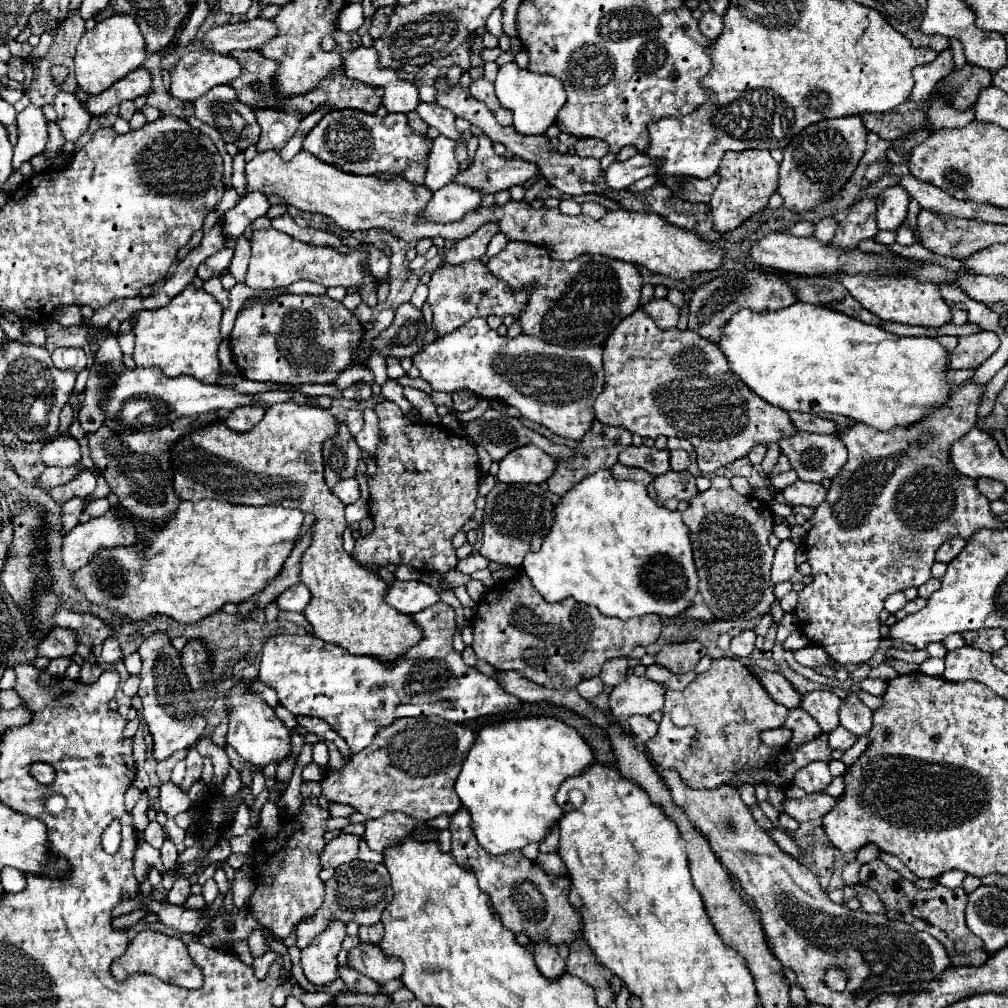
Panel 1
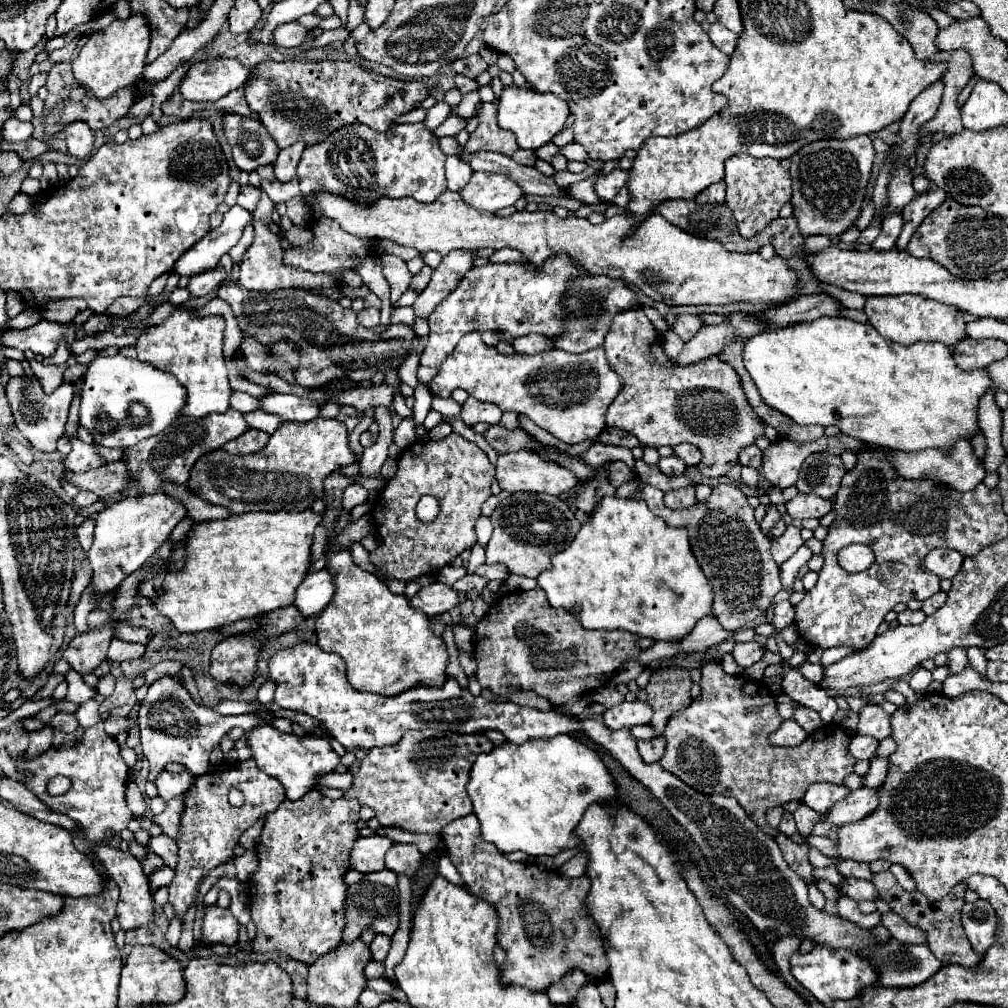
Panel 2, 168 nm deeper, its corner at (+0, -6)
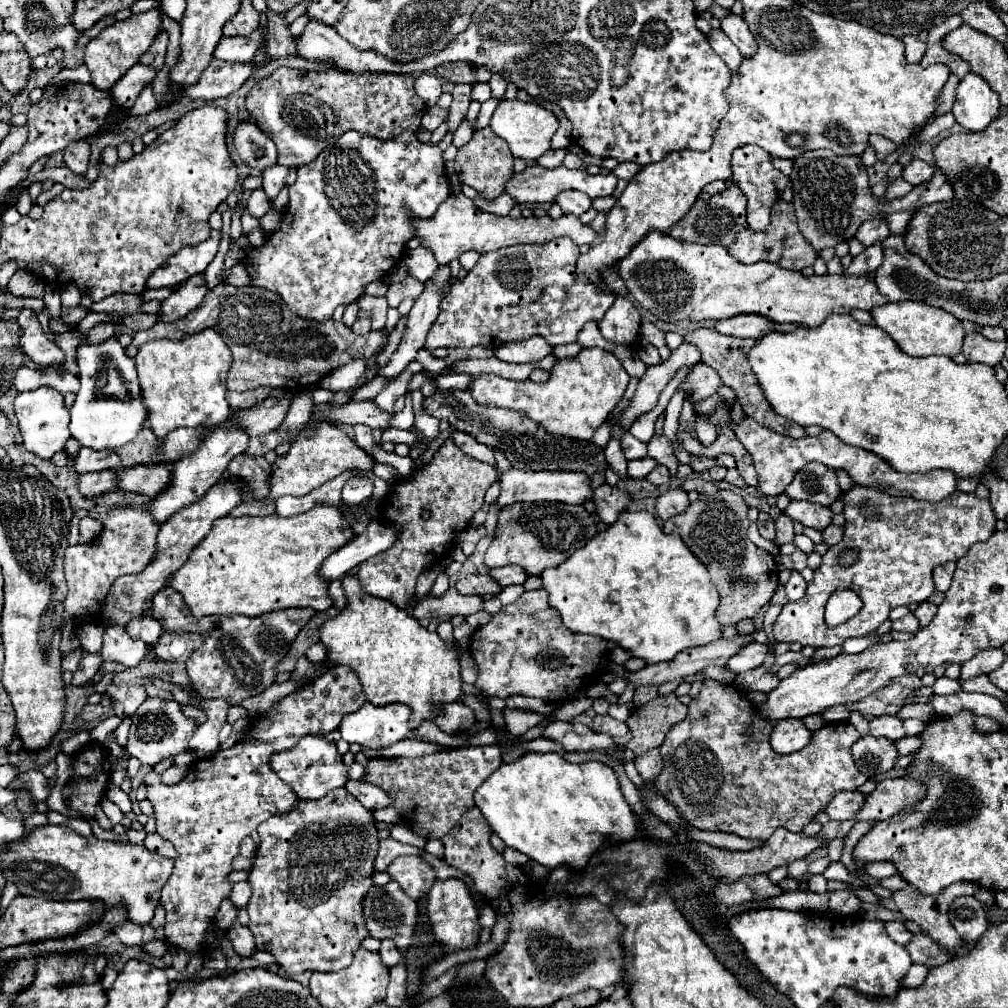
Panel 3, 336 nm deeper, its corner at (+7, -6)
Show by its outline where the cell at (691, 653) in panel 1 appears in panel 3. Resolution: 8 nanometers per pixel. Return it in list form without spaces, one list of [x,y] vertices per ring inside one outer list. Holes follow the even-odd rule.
[[[674,693],[656,697],[650,703],[636,707],[626,719],[634,737],[624,745],[624,749],[630,749],[634,757],[638,757],[654,747],[660,747],[666,733],[678,721],[684,721],[686,713],[688,707],[682,705]]]

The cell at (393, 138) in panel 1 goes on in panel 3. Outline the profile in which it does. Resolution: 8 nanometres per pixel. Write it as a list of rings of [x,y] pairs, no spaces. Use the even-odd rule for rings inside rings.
[[[346,131],[334,145],[326,147],[312,163],[298,167],[298,179],[288,187],[290,189],[290,203],[288,209],[282,217],[282,225],[276,233],[272,233],[268,237],[268,241],[264,241],[260,247],[250,247],[250,263],[246,267],[248,275],[250,275],[250,285],[254,287],[262,287],[266,291],[272,291],[276,295],[282,297],[282,301],[292,309],[292,313],[298,313],[298,317],[306,319],[306,321],[328,321],[332,319],[332,313],[338,305],[350,305],[354,301],[358,301],[358,297],[364,293],[366,285],[372,281],[382,279],[384,275],[388,275],[398,263],[400,257],[404,257],[406,253],[406,243],[414,237],[414,227],[412,227],[412,219],[430,219],[438,205],[452,193],[448,175],[444,171],[444,159],[442,159],[442,149],[438,145],[430,145],[430,143],[420,143],[416,139],[416,133],[406,131],[400,133],[396,139],[390,141],[380,141],[374,137],[366,137],[362,133],[356,131]]]

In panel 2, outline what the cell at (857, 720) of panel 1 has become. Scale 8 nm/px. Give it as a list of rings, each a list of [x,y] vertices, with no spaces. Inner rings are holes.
[[[865,705],[859,711],[859,735],[875,737],[877,741],[889,737],[891,717],[879,705]]]

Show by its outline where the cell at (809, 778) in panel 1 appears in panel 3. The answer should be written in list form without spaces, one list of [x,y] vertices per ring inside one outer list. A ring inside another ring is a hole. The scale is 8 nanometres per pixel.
[[[842,791],[828,803],[826,813],[836,821],[854,819],[854,813],[858,813],[858,809],[862,809],[864,803],[866,803],[864,793],[860,793],[860,791]]]

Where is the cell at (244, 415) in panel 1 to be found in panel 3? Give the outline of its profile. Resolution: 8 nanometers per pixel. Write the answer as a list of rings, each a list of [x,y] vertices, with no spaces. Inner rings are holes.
[[[238,455],[228,465],[228,471],[250,481],[250,487],[254,487],[254,493],[258,493],[258,497],[266,497],[266,493],[270,491],[270,485],[266,485],[266,481],[270,479],[270,463],[264,457]]]

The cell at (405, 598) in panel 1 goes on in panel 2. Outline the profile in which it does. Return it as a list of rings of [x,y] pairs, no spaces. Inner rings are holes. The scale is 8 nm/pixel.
[[[431,583],[427,587],[423,587],[411,601],[409,605],[417,611],[423,611],[425,615],[439,615],[449,611],[451,607],[459,605],[459,597],[457,593],[445,585],[445,583]]]

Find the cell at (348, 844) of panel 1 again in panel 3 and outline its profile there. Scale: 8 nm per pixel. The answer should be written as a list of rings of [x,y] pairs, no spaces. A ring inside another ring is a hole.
[[[382,839],[374,867],[376,867],[376,871],[386,871],[388,865],[400,855],[424,855],[424,853],[426,853],[424,849],[414,847],[414,845],[404,845],[396,839]]]

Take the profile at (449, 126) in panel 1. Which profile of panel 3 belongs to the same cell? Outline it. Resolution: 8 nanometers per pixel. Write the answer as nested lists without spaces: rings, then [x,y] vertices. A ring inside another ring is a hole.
[[[562,191],[556,203],[564,209],[564,213],[572,213],[576,217],[580,217],[584,211],[592,207],[592,199],[586,197],[586,193],[582,191]]]

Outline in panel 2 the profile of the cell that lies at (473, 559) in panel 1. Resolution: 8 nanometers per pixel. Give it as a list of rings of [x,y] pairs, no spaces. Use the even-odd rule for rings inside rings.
[[[483,563],[481,567],[477,567],[475,569],[475,573],[477,575],[481,575],[481,577],[485,577],[485,579],[499,579],[499,581],[503,581],[505,577],[507,577],[507,567],[505,565],[487,565],[487,563]]]

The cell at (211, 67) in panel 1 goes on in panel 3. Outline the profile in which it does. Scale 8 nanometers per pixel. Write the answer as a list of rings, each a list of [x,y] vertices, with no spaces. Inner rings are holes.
[[[212,59],[206,71],[202,71],[198,83],[186,87],[186,95],[192,99],[220,99],[238,91],[252,75],[250,63],[230,63]]]

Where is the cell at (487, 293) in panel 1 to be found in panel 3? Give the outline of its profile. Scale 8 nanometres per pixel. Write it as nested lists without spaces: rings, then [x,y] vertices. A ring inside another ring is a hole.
[[[560,237],[548,245],[514,245],[494,253],[482,255],[476,267],[452,285],[452,291],[440,303],[440,315],[426,339],[426,351],[434,353],[438,347],[488,347],[496,349],[510,341],[526,341],[532,335],[542,335],[550,345],[574,343],[578,331],[588,323],[600,323],[604,313],[612,307],[616,295],[598,291],[586,277],[576,275],[576,261],[580,257],[578,247],[568,239]]]

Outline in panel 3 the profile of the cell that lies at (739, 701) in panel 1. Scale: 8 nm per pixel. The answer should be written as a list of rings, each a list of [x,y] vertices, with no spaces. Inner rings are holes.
[[[704,679],[700,695],[688,705],[688,717],[668,731],[660,747],[664,769],[654,781],[652,793],[660,793],[666,801],[674,803],[680,817],[696,829],[734,833],[744,839],[766,841],[776,827],[800,833],[820,811],[826,809],[830,797],[842,791],[854,791],[866,783],[868,777],[856,769],[850,753],[852,743],[860,737],[854,725],[830,723],[826,729],[814,731],[812,743],[802,751],[786,755],[778,755],[770,749],[770,731],[772,725],[756,717],[756,707],[742,699],[734,685]]]

